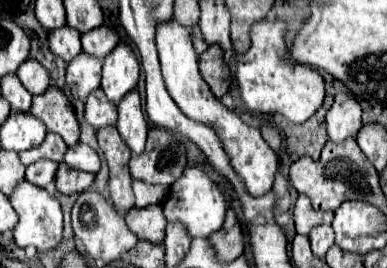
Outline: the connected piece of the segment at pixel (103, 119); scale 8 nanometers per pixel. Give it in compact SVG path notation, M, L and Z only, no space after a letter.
M97 88L85 102L85 120L95 130L105 126L115 126L117 122L117 106L111 104L101 88Z

